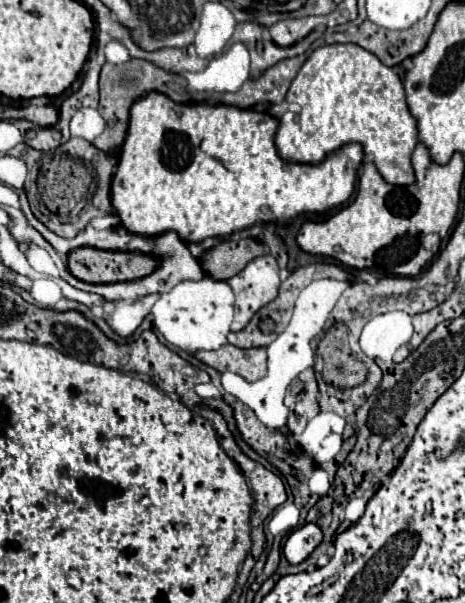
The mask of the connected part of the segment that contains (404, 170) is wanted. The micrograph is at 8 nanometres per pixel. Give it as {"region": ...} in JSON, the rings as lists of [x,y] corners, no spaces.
{"region":[[[331,44],[313,50],[313,54],[307,58],[291,82],[285,100],[289,104],[297,104],[299,112],[289,110],[279,120],[275,148],[283,160],[297,164],[319,164],[327,154],[339,150],[345,144],[357,142],[363,146],[365,162],[373,162],[389,184],[409,186],[415,182],[411,154],[417,146],[417,128],[413,128],[413,116],[409,116],[409,108],[405,108],[403,82],[371,52],[365,52],[357,44]]]}

